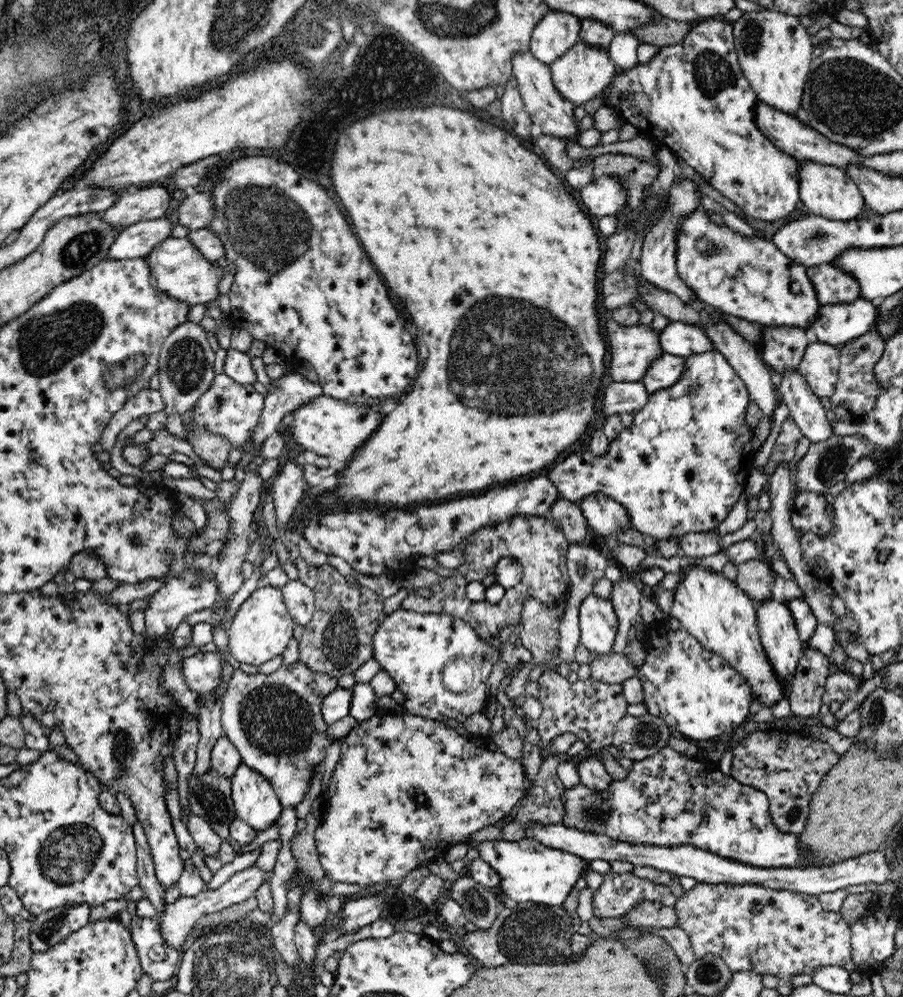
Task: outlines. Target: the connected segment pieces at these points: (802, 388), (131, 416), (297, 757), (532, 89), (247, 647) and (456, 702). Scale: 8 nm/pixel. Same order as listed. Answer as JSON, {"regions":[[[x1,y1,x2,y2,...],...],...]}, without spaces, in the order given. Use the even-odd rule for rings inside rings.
{"regions":[[[798,370,790,371,782,377,779,386,780,398,790,409,790,417,802,432,803,437,811,443,824,442,838,436,833,432,831,422,828,421,827,411,821,403,808,381]],[[142,388,136,396,126,400,125,406,112,416,99,443,102,444,105,451,110,451,120,431,130,425,132,421,144,414,151,415,160,412,164,408,164,399,158,389]],[[302,661,295,665,282,665,272,674,247,674,241,669,234,669,228,681,228,688,221,698,221,723,224,736,238,749,242,762,257,770,270,781,283,807,295,806,302,802,304,792,308,790,308,780,312,776,312,768,324,760,324,746,332,744,326,739,328,724,322,719,320,704,328,694,339,688,338,679,330,675,310,671]],[[530,50,526,52,514,52,512,56,512,71,517,81,517,87,520,91,521,98,528,113,530,113,531,121,540,126,544,134,557,136,558,138,566,138,575,140,578,136,579,122,574,119,573,102,566,100,556,90,555,84,551,78,551,69,548,65,540,62]],[[259,585,241,604,231,620,230,627,227,628,229,653,240,663,258,666,286,650,288,643,293,639,294,622,281,589]],[[399,608,392,613,385,614,384,620,382,620,382,624,376,628,376,632,374,636,372,636,372,658,378,663,379,670,385,671,391,680,393,680,394,684,396,684,396,690,400,691,403,695,402,703,398,704,401,708,399,710,400,714,404,715,416,715,424,718,432,719,434,721,438,721,440,723,444,723,447,725,447,721,452,718,452,720,458,721,462,726,464,726,464,722,472,716,472,714,476,714,476,712,484,713,486,712,486,708,488,706,488,702,490,701,490,697,488,693,488,686,486,686,486,680,488,680,488,676,490,676,490,671,492,670,492,665,498,661,498,657,494,647,492,647,490,642,486,642,483,638,480,638,480,635,470,626,465,620,461,618,457,618,457,616,453,616,453,614,447,614,447,612,434,612,432,614,420,614,418,612,414,612,413,610,406,610],[457,658,462,658,464,662,468,662,472,664,474,668,476,668,476,674,480,672,480,676,476,676,476,680,473,680,472,686,467,690,462,690,462,692,452,692,452,690,448,690,446,686,444,686,444,668,450,664,450,662,454,662]]]}

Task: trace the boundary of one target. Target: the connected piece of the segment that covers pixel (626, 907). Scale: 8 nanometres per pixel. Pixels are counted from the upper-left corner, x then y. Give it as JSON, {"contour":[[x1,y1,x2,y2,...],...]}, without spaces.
{"contour":[[633,871,604,874,600,888,594,891,593,910,597,918,618,918,628,914,640,902,660,902,675,908,676,896,668,886,640,878]]}

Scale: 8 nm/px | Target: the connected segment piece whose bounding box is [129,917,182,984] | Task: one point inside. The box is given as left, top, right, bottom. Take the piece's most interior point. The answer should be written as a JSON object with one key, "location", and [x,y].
{"location":[158,960]}

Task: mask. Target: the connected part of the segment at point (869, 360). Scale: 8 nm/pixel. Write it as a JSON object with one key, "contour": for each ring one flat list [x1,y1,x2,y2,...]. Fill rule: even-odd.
{"contour":[[868,331,850,343,839,347,840,368,835,384,835,393,829,398,832,411,842,423,860,425,874,406,876,396,884,390,878,389,874,379,874,366,880,360,885,342,876,332]]}

